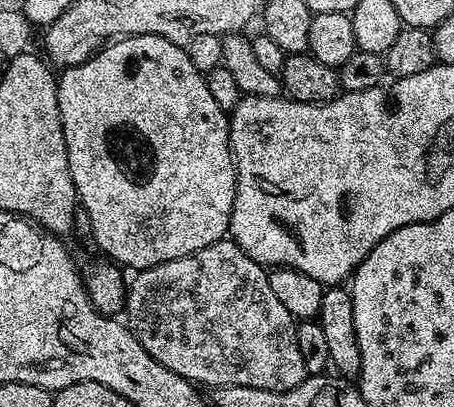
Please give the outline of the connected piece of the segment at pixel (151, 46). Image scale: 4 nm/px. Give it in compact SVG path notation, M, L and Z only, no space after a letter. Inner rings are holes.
M133 34L131 38L120 38L103 45L88 60L65 67L57 75L58 107L68 152L68 168L72 172L81 209L86 211L90 221L89 233L94 233L94 242L107 254L103 254L107 259L122 268L131 266L134 272L164 264L164 260L176 260L192 252L200 252L200 248L208 248L208 244L227 237L230 228L236 181L234 155L230 152L230 120L227 111L222 110L220 104L216 104L212 92L208 92L206 74L198 71L197 64L182 50L185 49L179 43L167 38Z

